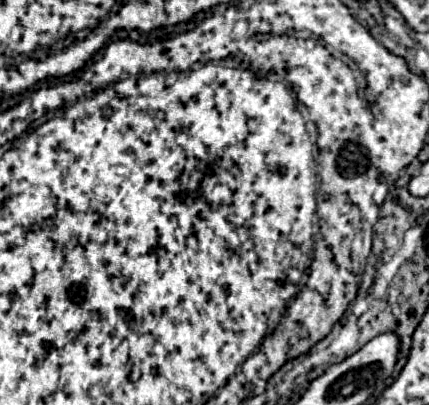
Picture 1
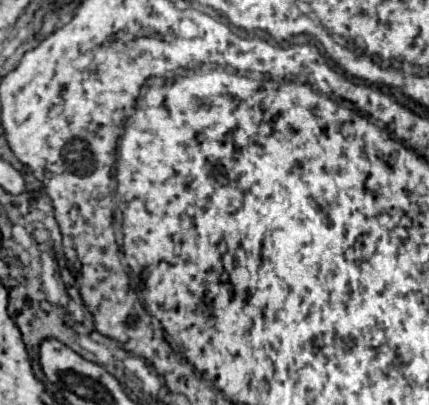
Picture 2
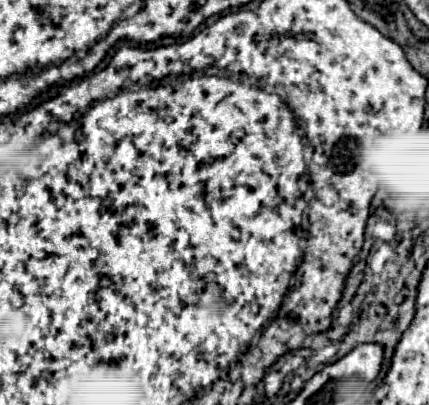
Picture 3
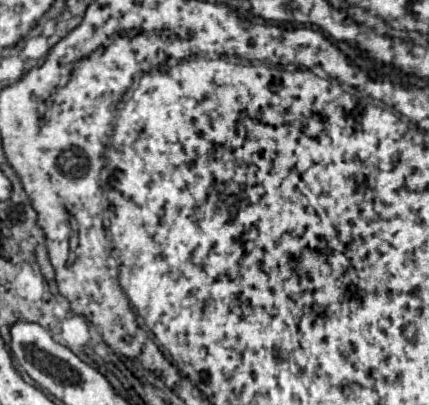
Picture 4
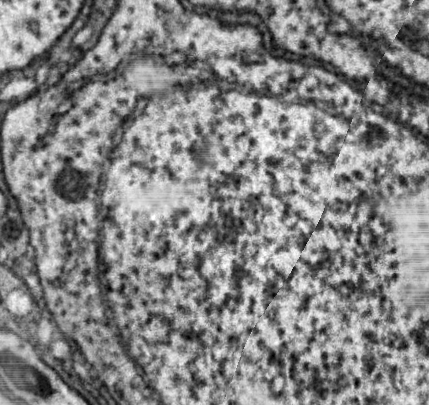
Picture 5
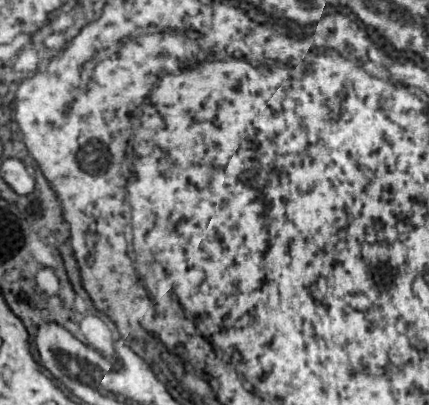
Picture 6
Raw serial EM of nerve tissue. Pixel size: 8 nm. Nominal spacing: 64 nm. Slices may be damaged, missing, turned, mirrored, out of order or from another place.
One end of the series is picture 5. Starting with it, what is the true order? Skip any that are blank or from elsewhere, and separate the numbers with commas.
5, 4, 6, 1, 2, 3

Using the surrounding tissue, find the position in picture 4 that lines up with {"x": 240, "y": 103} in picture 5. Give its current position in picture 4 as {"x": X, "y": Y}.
{"x": 233, "y": 70}

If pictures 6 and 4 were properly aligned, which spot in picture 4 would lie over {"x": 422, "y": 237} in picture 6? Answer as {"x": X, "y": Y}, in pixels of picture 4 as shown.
{"x": 391, "y": 256}

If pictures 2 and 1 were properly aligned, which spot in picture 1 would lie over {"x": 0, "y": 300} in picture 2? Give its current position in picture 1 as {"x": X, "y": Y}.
{"x": 428, "y": 300}

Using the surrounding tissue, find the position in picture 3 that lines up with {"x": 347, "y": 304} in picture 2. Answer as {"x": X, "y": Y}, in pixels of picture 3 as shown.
{"x": 81, "y": 304}

